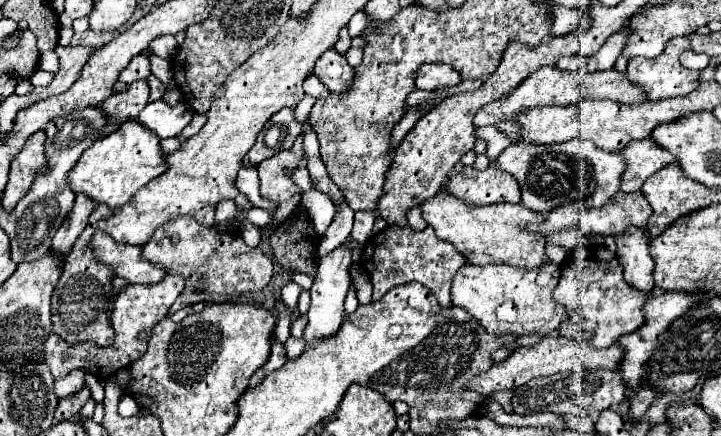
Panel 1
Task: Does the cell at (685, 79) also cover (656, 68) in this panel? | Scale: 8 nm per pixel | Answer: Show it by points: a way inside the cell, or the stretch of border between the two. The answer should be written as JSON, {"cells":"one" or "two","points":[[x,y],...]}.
{"cells":"one","points":[[665,73]]}

